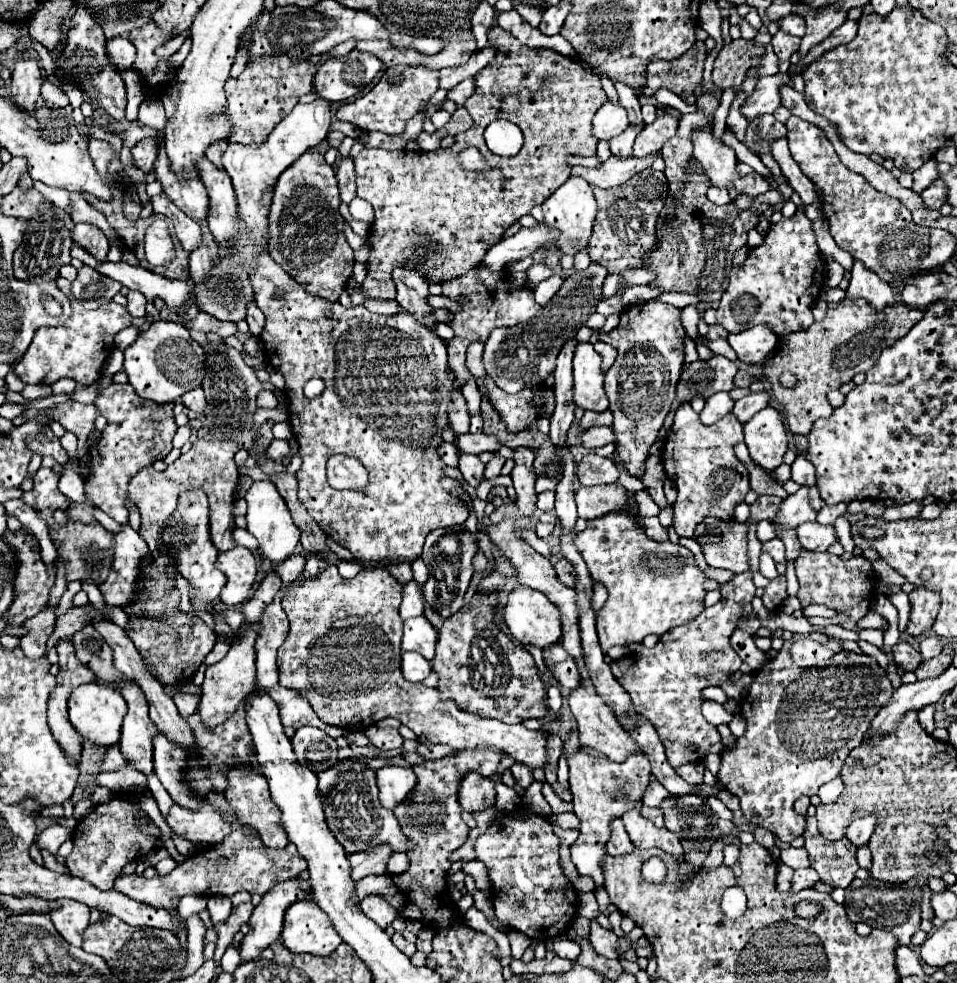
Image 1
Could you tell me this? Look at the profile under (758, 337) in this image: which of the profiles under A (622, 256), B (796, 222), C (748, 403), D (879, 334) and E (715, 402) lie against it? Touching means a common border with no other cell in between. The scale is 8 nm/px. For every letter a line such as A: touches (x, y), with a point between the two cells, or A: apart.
A: apart
B: touches (755, 325)
C: apart
D: touches (767, 357)
E: apart

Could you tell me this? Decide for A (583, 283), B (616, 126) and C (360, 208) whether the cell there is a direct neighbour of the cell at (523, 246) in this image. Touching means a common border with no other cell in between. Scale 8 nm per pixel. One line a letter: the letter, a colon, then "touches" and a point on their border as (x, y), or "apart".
A: apart
B: apart
C: apart

